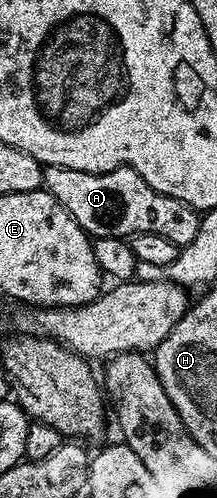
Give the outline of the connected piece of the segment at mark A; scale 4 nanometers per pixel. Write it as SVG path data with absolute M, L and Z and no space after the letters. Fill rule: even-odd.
M48 165L43 172L44 191L50 192L75 218L75 222L90 237L119 236L133 238L136 232L150 232L162 236L176 246L190 244L199 234L201 216L197 209L187 206L175 198L155 191L133 168L116 168L110 172L80 172L65 168L57 172L57 166Z

